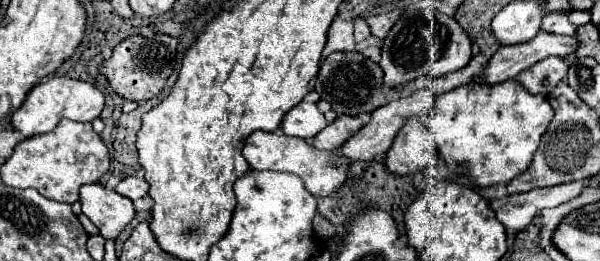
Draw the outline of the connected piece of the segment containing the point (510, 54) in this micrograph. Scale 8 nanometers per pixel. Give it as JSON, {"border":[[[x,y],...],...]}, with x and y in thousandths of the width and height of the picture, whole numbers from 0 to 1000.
{"border":[[[895,130],[895,146],[862,169],[862,176],[835,176],[825,215],[808,253],[808,276],[802,307],[812,322],[842,314],[848,299],[858,299],[868,268],[885,261],[898,230],[908,230],[915,215],[952,215],[965,184],[965,153],[958,138],[932,138],[932,130]]]}

